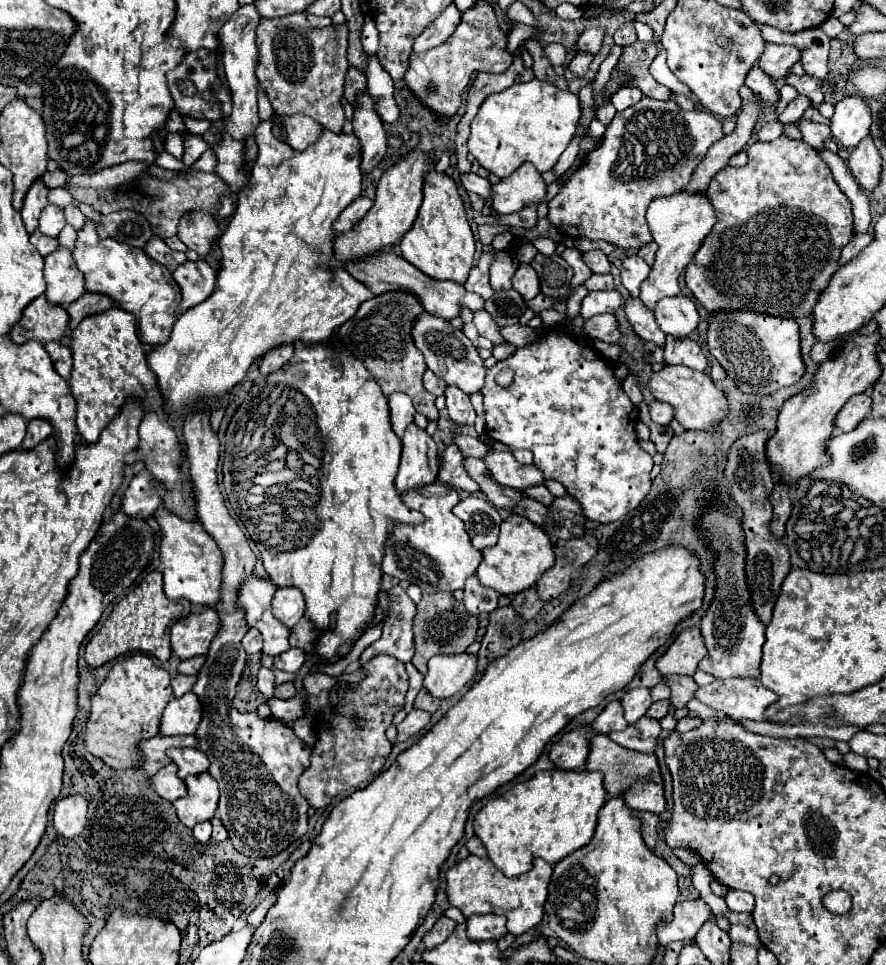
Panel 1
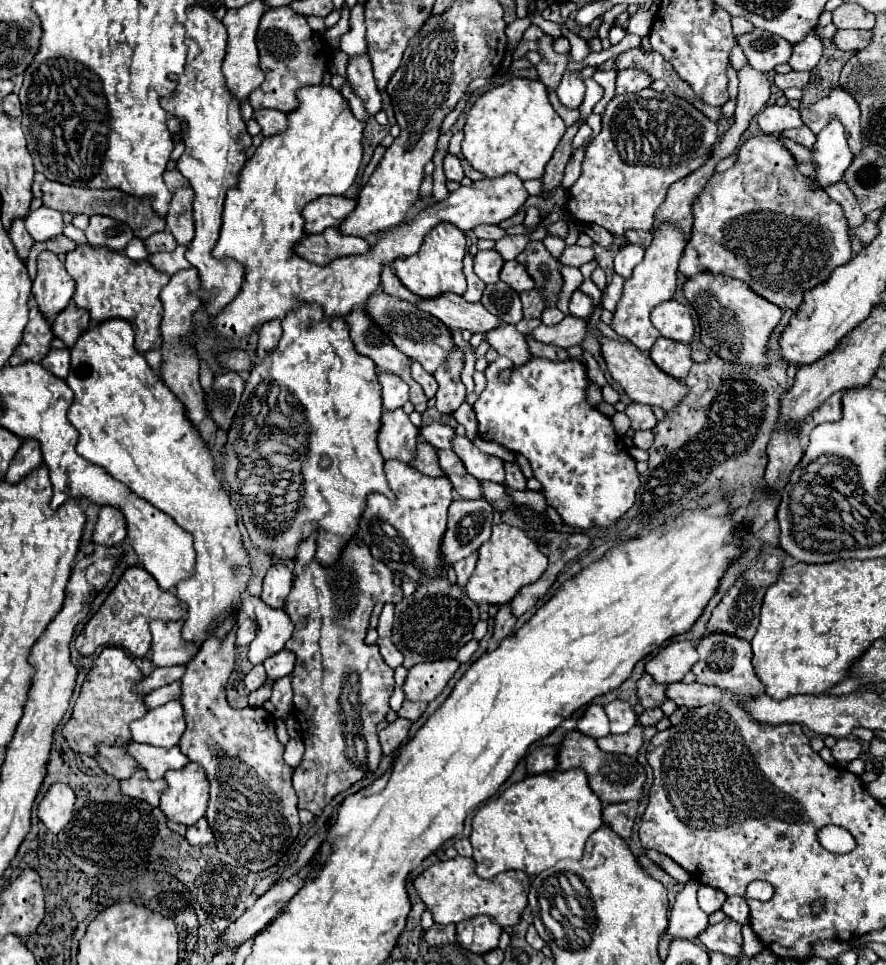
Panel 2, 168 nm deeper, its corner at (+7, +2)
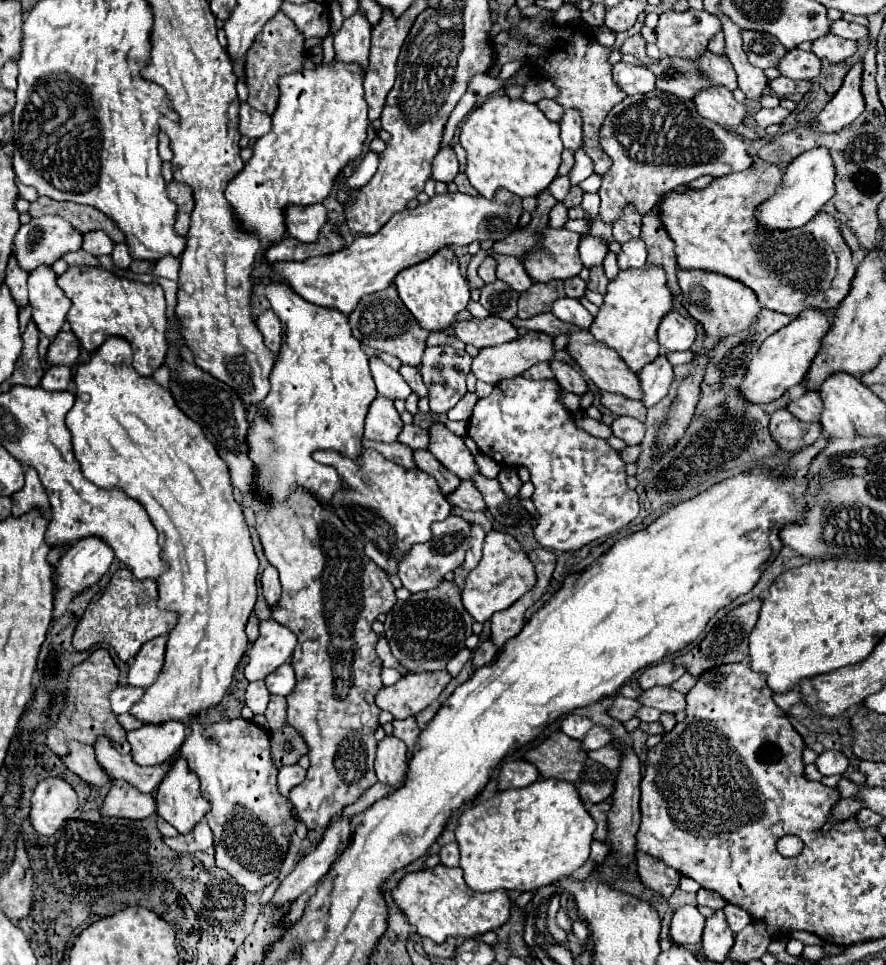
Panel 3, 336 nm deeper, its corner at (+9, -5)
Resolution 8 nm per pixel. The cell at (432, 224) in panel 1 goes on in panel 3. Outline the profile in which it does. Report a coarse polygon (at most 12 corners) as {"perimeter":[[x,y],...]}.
{"perimeter":[[450,246],[396,276],[422,328],[448,328],[470,300]]}

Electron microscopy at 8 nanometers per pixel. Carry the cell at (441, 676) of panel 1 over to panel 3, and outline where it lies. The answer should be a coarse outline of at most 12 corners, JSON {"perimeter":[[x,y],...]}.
{"perimeter":[[446,670],[406,674],[378,692],[376,704],[398,720],[440,696]]}

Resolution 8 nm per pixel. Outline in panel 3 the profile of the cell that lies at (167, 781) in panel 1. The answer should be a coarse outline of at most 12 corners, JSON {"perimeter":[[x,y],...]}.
{"perimeter":[[116,780],[102,814],[142,820],[156,812],[152,794]]}

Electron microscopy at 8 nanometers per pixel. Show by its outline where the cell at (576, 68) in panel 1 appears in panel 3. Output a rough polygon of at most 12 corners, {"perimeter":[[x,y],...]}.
{"perimeter":[[564,110],[560,134],[564,146],[576,150],[582,144],[580,112]]}

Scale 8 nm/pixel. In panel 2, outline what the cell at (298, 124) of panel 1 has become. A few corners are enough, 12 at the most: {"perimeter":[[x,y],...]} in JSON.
{"perimeter":[[258,109],[254,119],[262,135],[286,129],[282,111]]}

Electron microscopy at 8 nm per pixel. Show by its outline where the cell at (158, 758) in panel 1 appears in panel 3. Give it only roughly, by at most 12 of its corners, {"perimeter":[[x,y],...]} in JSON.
{"perimeter":[[70,742],[62,760],[90,784],[110,784],[94,746]]}

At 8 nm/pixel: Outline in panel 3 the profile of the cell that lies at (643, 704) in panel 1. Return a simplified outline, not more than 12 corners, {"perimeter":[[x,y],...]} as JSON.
{"perimeter":[[596,724],[582,740],[586,750],[614,742],[608,726]]}

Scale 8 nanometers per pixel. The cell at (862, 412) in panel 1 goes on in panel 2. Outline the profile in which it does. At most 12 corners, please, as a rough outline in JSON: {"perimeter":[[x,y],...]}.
{"perimeter":[[832,393],[810,417],[816,425],[842,417],[842,393]]}

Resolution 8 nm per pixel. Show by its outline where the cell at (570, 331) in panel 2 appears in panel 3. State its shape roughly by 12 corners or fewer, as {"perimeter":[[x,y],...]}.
{"perimeter":[[524,336],[482,348],[472,362],[478,380],[520,376],[556,354],[554,338]]}

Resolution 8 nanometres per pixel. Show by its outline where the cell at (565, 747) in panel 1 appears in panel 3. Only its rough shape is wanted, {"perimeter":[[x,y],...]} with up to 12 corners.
{"perimeter":[[526,760],[506,762],[500,790],[524,788],[538,780],[538,768]]}

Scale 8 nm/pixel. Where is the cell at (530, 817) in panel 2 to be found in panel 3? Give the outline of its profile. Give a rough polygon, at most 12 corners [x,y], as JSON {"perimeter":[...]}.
{"perimeter":[[540,778],[456,828],[476,892],[576,872],[596,822],[578,788]]}

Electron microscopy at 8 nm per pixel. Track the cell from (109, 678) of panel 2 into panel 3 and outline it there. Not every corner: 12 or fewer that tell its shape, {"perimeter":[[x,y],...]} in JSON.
{"perimeter":[[94,650],[72,670],[66,706],[46,732],[54,754],[102,736],[130,754],[110,708],[120,670]]}

